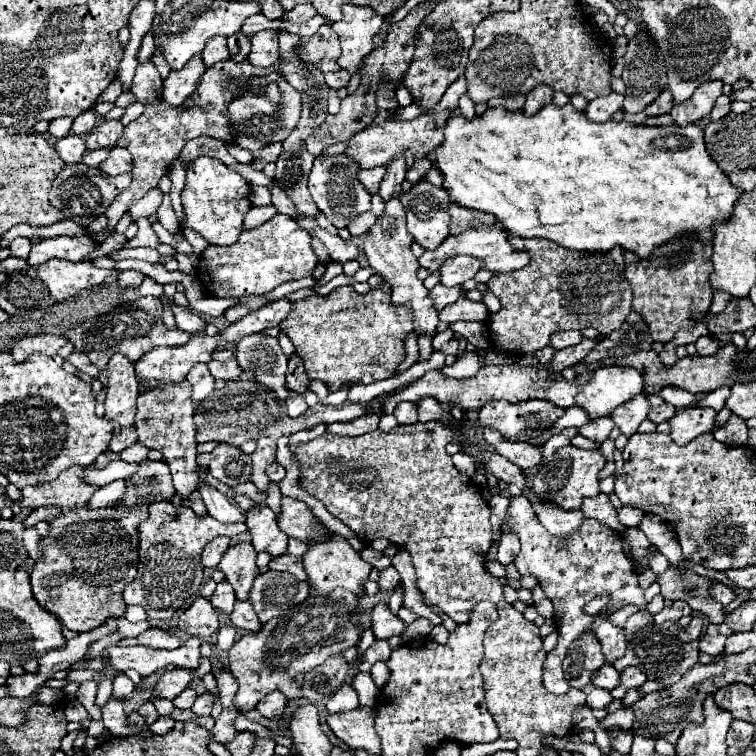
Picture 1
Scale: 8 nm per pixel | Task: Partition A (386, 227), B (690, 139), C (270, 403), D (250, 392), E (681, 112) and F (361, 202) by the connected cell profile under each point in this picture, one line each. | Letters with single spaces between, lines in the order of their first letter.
A
B
C D
E
F

